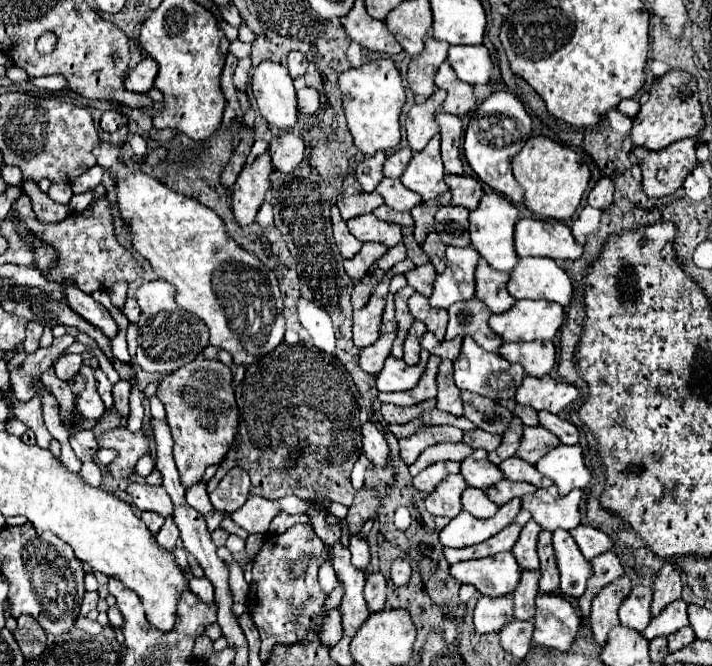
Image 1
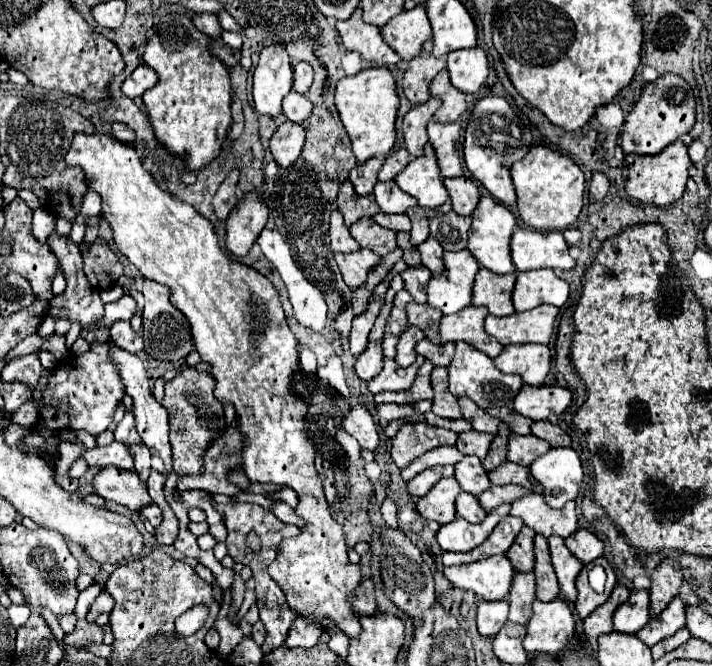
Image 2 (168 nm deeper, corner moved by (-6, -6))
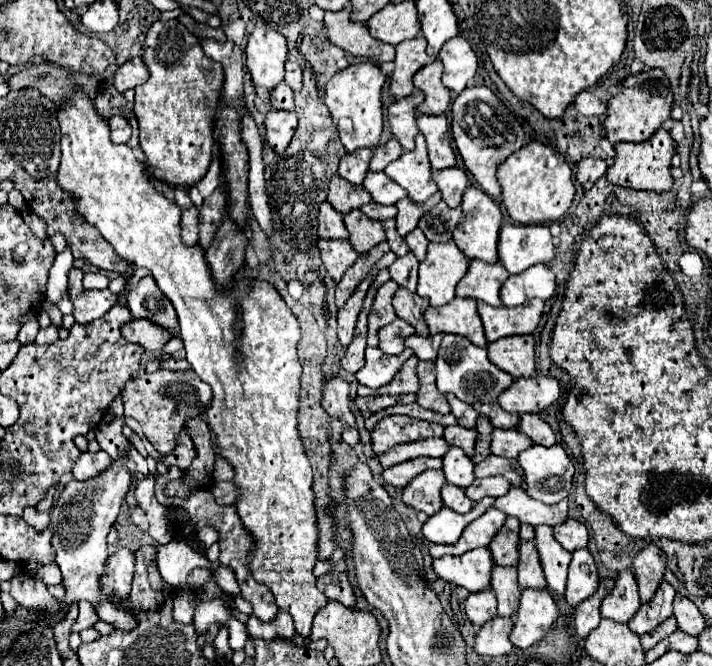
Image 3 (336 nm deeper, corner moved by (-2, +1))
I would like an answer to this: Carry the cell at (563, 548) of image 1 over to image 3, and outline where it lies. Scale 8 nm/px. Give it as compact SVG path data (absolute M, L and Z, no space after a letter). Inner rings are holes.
M551 526L535 528L535 546L545 570L547 588L555 594L563 594L567 586L567 566L571 562L571 554L553 538Z

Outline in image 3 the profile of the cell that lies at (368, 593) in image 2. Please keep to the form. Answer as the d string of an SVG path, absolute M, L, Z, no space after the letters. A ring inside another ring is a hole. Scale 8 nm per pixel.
M327 572L317 578L317 586L329 600L337 600L343 606L351 608L357 602L347 572Z

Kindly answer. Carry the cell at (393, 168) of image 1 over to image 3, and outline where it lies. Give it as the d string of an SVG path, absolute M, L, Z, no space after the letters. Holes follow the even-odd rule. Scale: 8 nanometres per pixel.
M391 138L387 144L375 148L375 154L373 154L373 160L371 160L371 164L369 164L369 170L371 170L371 172L383 172L385 166L387 166L389 162L397 160L401 154L403 154L401 144L399 144L395 138Z

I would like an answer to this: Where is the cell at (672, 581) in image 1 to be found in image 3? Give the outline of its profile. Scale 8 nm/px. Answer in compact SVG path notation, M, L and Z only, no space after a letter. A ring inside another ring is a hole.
M649 544L645 550L641 550L635 556L633 568L635 568L637 584L639 584L641 604L647 604L655 596L655 592L667 572L667 554L659 546Z

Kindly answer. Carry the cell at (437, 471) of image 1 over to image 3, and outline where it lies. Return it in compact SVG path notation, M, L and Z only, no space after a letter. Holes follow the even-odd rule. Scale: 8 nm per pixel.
M415 458L415 460L409 460L409 462L403 462L403 464L395 464L387 470L383 470L383 480L391 486L397 486L397 488L405 488L415 476L419 476L421 472L425 470L441 470L443 468L443 460L441 458Z

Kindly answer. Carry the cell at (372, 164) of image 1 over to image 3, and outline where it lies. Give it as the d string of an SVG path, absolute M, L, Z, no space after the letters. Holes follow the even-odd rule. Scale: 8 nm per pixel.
M363 148L359 152L351 152L347 156L341 158L339 162L339 176L349 180L351 184L361 186L367 172L369 172L369 162L373 158L373 150L371 148Z

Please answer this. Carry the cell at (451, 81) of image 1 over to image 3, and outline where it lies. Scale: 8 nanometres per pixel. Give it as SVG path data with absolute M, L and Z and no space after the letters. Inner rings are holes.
M435 60L433 64L423 66L423 70L419 70L413 76L415 86L419 90L423 90L423 94L425 94L425 102L419 106L421 114L437 116L449 108L451 90L447 86L443 86L441 74L443 74L443 64L441 64L441 60Z

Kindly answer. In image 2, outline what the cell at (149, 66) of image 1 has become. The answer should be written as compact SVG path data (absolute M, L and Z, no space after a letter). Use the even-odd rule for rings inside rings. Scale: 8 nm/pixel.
M139 65L125 81L123 81L123 85L121 85L121 91L127 95L127 97L131 97L131 99L135 99L135 97L141 97L147 89L151 89L155 83L157 83L157 73L151 69L151 67L147 67L147 65Z

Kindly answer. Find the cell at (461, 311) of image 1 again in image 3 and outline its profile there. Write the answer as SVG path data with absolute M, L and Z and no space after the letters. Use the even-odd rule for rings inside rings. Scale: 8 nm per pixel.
M455 298L453 302L441 308L429 306L425 310L425 322L431 334L459 334L481 348L487 348L489 344L483 332L481 318L477 314L477 302L473 298Z

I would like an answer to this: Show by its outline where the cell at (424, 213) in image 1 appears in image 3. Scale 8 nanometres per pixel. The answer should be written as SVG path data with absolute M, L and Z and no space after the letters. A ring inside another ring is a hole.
M403 198L395 204L399 208L399 214L397 214L397 232L401 236L407 236L409 232L413 232L417 228L417 222L419 218L423 216L423 208L421 204L409 200L409 198Z

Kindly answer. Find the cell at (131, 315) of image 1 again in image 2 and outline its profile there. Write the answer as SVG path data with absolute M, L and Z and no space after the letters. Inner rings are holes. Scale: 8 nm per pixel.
M123 295L119 301L105 305L105 315L99 321L99 327L85 327L85 331L95 331L95 329L111 327L111 323L115 323L115 321L129 321L133 317L135 309L137 309L135 299L131 295Z

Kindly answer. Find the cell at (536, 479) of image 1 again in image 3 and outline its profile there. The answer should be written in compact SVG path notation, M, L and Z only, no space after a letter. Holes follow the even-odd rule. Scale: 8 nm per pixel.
M489 454L483 462L479 462L475 466L475 476L477 478L505 476L513 486L521 486L523 484L519 462L513 460L513 458L501 458L501 456L493 456L493 454Z

